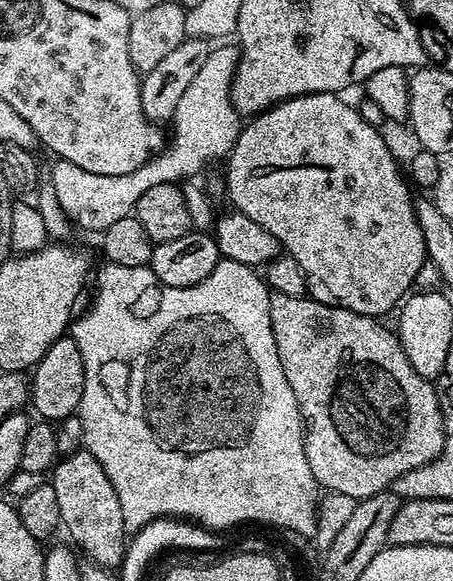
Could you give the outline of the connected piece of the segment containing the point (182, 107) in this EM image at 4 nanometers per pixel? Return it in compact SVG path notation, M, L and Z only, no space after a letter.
M226 43L214 46L205 59L205 64L201 65L201 70L193 77L192 84L185 89L184 96L177 103L174 117L171 120L173 135L169 137L164 149L155 155L154 158L135 169L131 173L125 174L97 174L89 173L72 162L56 160L55 167L49 179L49 186L57 194L57 201L71 220L74 226L101 233L109 225L119 221L121 217L132 214L137 201L141 199L146 190L153 189L156 185L163 183L175 183L185 179L196 178L207 165L217 159L222 160L230 154L232 145L236 143L236 138L241 130L241 117L231 99L232 78L235 76L236 66L239 64L239 48L236 44L225 45Z

